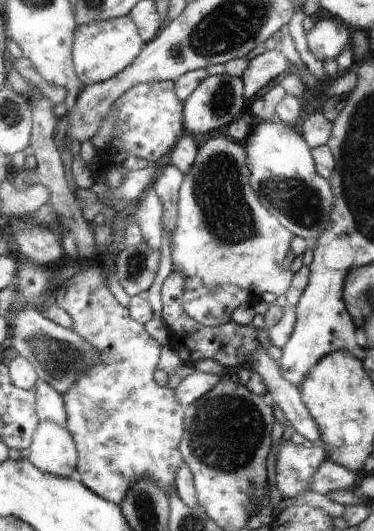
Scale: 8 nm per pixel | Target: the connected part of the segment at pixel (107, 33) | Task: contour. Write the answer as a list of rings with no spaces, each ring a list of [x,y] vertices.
[[[131,16],[86,23],[77,27],[72,43],[75,71],[84,84],[105,82],[125,70],[144,46]]]

